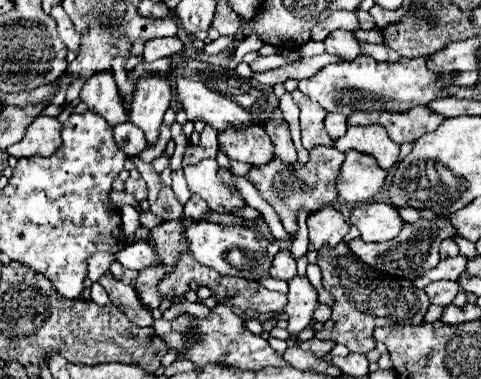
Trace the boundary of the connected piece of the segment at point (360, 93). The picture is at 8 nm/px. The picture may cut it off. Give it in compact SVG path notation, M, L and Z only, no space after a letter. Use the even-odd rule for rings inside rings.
M359 56L359 60L327 64L315 76L299 80L299 90L313 102L321 104L327 112L339 112L349 116L351 112L365 110L387 110L405 112L413 106L427 106L431 100L445 96L441 90L449 82L449 74L439 74L427 70L425 58L403 58L399 62L375 62L369 56Z

